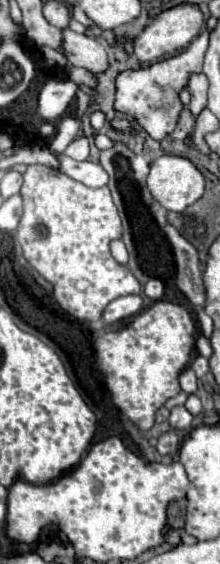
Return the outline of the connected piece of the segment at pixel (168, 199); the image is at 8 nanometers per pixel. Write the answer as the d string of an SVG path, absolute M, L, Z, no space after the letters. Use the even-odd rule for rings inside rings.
M162 155L150 167L148 189L164 209L182 213L204 195L204 175L184 157Z

